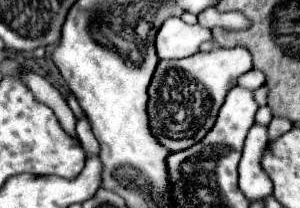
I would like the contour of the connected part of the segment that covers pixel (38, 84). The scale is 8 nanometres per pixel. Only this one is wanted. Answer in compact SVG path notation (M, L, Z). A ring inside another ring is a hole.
M22 70L20 72L22 74L22 80L24 80L24 84L28 84L28 88L34 92L34 98L38 100L38 102L44 102L44 104L48 104L52 110L54 110L54 114L58 116L58 120L62 122L62 128L70 134L70 136L74 136L76 140L78 140L78 136L76 136L76 116L72 114L72 110L68 108L68 104L66 104L66 100L62 98L62 94L44 78L44 76L40 76L40 74L36 74L36 72L30 72L30 70Z

